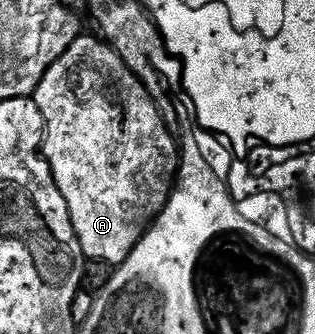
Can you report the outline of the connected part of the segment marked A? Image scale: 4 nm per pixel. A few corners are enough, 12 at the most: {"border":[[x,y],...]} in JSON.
{"border":[[83,34],[33,93],[91,262],[124,264],[181,152],[155,97]]}

